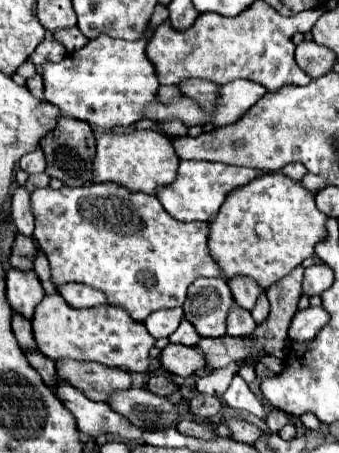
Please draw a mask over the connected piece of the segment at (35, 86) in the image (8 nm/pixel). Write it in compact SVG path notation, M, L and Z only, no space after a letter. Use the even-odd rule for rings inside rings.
M36 73L32 79L28 79L26 87L30 89L30 93L32 93L34 97L44 99L44 85L42 85L42 75L40 75L40 73Z

